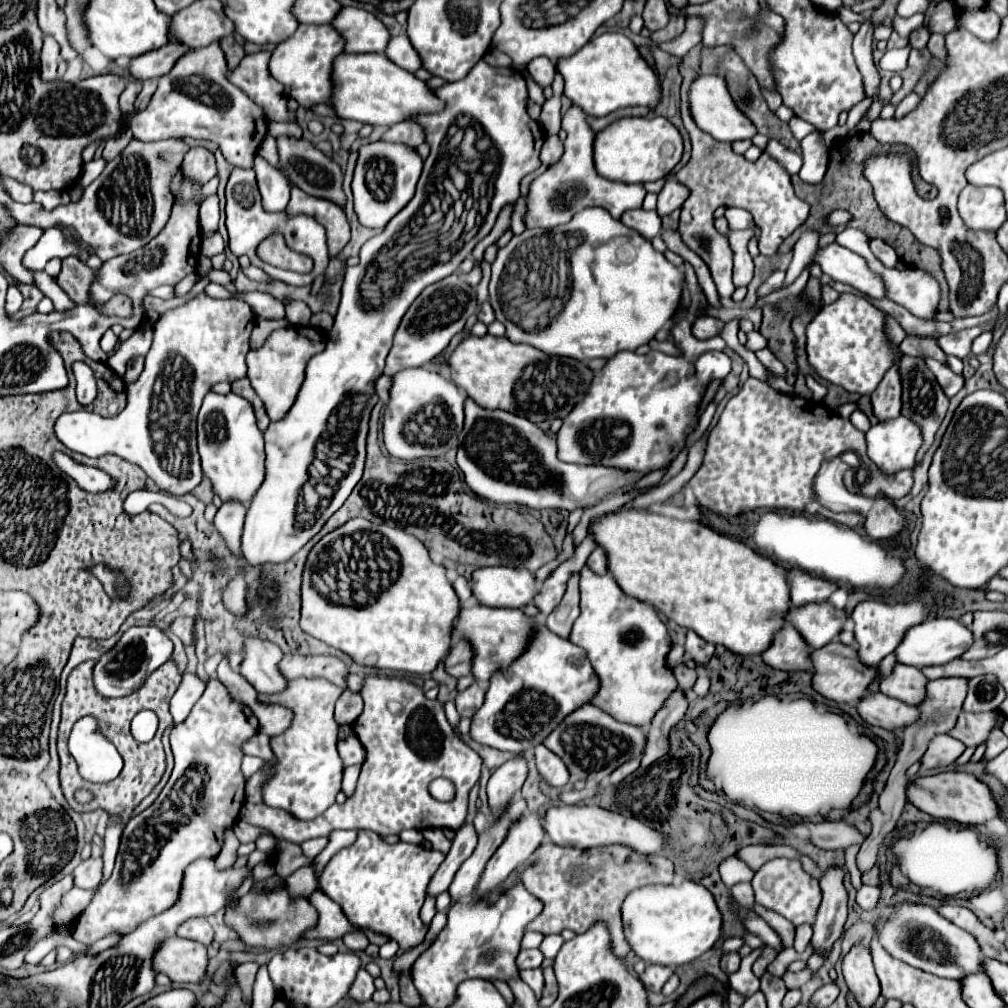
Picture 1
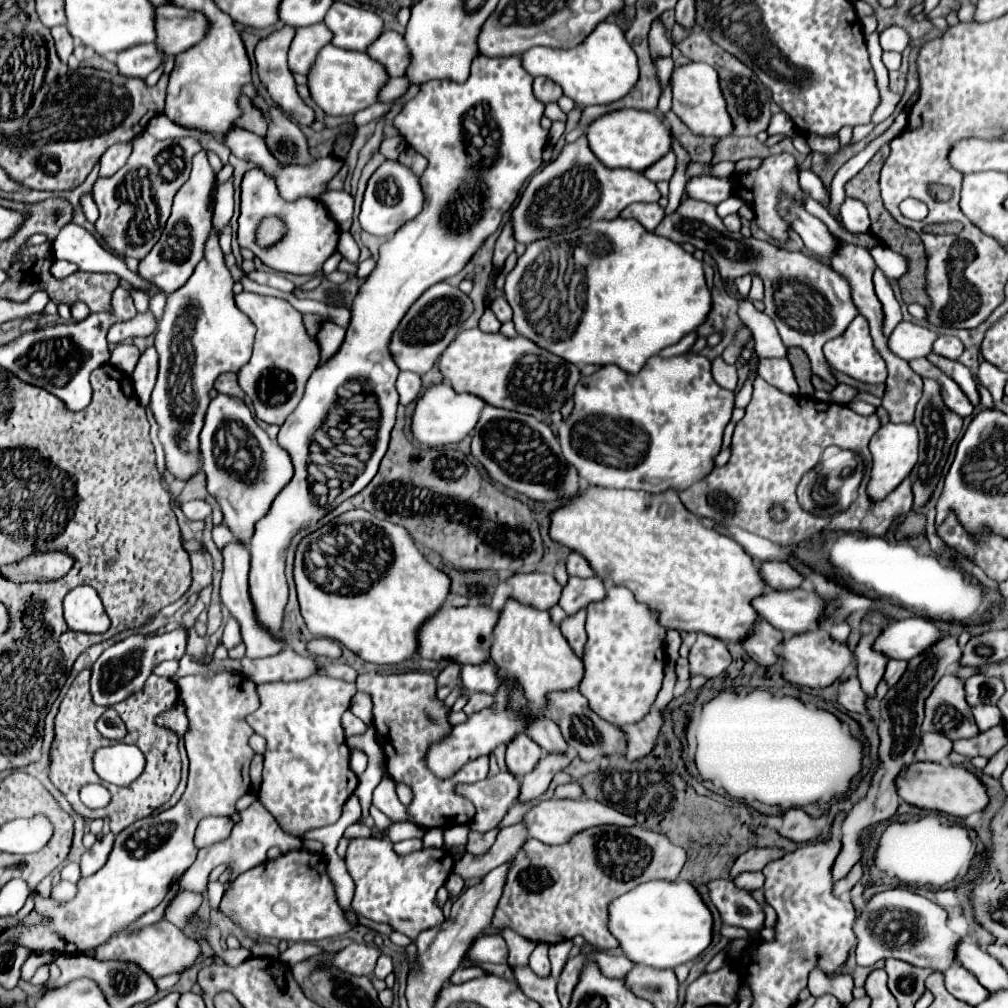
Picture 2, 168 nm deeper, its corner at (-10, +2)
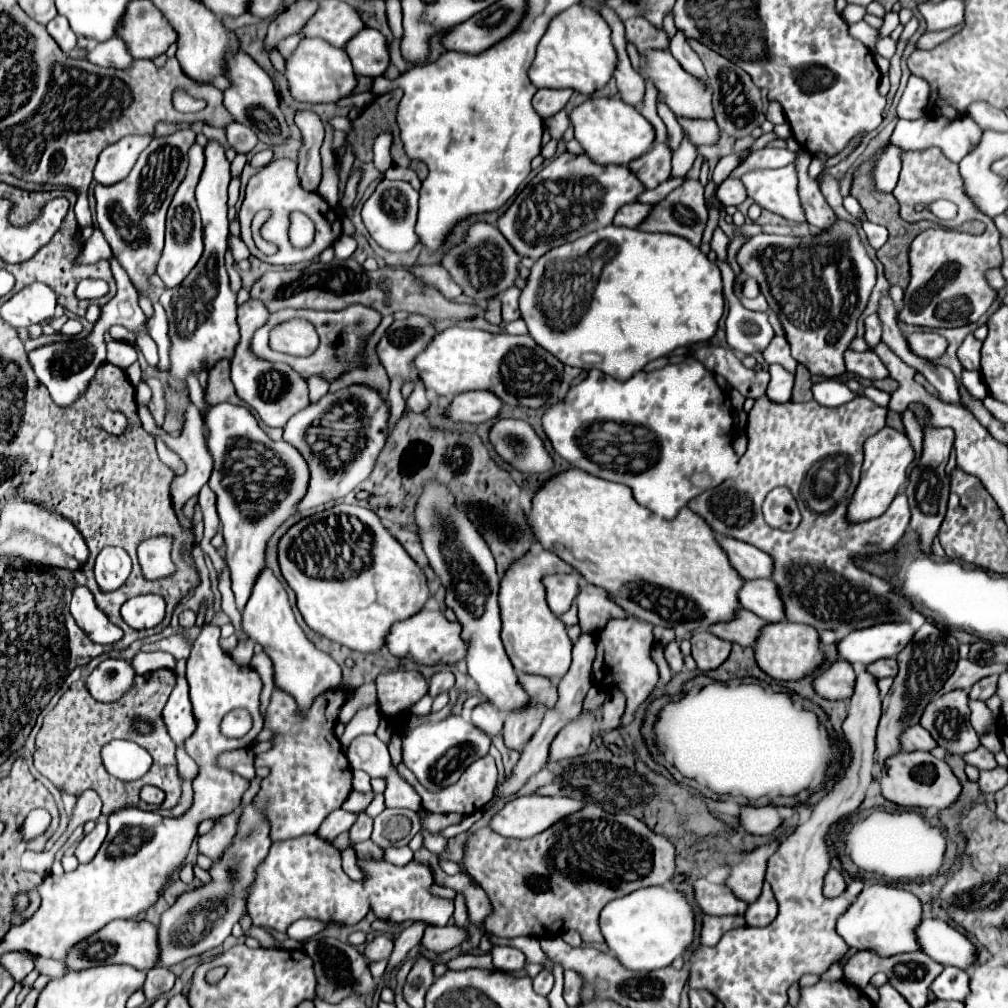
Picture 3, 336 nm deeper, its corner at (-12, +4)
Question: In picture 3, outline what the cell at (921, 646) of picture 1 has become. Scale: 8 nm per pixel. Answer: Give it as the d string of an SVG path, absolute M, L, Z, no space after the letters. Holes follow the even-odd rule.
M885 622L863 630L849 632L837 650L843 660L859 666L869 666L879 658L895 658L913 638L915 630L909 622Z

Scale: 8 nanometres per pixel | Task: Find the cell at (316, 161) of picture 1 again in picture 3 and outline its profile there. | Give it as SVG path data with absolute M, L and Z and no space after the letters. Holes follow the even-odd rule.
M245 52L235 54L229 60L229 70L227 70L227 78L233 80L233 86L229 90L225 90L225 106L227 110L235 116L235 120L243 126L249 126L257 138L265 144L269 144L271 148L277 148L281 144L285 144L291 138L291 130L289 124L285 122L283 110L279 106L279 96L273 88L271 78L263 72L263 68Z

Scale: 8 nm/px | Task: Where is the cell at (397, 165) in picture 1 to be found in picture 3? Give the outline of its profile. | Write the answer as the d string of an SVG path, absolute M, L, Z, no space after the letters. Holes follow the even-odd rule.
M383 178L375 192L369 196L369 200L363 204L361 216L363 222L371 234L371 238L385 250L391 252L407 252L411 250L419 240L415 234L415 222L417 222L417 202L419 202L419 192L401 180L387 180Z

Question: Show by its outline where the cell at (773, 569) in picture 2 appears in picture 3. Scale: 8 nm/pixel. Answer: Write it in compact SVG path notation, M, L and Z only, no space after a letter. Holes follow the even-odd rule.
M735 538L723 540L721 546L727 550L733 568L745 580L771 578L771 574L773 574L773 558L771 558L771 554L765 554L763 550L747 544L747 542L735 540Z

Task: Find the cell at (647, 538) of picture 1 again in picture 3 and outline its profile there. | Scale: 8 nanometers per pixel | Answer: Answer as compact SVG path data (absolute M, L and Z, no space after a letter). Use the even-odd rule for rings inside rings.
M571 468L551 478L535 494L529 524L545 550L553 550L589 584L605 588L609 598L625 612L651 622L653 626L675 628L681 624L687 632L695 632L697 628L709 628L713 624L733 620L741 608L737 594L745 580L731 566L727 552L713 538L713 530L707 522L689 508L681 508L673 520L659 518L641 506L625 484L595 478Z

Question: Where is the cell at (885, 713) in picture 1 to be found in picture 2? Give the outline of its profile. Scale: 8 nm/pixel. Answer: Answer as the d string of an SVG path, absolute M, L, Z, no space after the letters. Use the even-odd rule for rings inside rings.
M849 674L841 684L837 692L837 702L849 710L849 712L865 712L865 692L859 686L859 680L855 674Z

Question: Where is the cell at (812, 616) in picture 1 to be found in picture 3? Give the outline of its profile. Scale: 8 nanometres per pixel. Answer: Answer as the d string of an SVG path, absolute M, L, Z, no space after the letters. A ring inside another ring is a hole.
M771 578L747 580L739 592L739 602L745 610L757 614L765 622L783 622L785 606L779 596L777 584Z

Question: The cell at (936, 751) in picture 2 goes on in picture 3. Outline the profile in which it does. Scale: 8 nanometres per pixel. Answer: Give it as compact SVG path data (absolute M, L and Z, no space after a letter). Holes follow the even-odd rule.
M911 726L907 728L907 734L903 734L903 750L905 752L931 752L933 748L937 748L937 742L933 740L933 736L923 728L923 726Z

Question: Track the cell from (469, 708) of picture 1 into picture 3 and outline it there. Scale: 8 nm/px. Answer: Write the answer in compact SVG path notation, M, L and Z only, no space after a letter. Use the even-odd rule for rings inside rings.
M481 700L471 714L471 722L475 722L475 726L479 726L483 732L487 732L489 736L495 736L501 732L503 728L503 714L499 710L495 710L495 706L489 700Z

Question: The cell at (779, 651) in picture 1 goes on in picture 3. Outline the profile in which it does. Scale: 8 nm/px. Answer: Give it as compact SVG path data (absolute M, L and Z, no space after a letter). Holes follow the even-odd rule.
M739 610L739 614L731 622L725 622L721 626L711 626L709 630L723 640L755 648L763 626L765 626L765 622L757 614L749 614L747 610Z

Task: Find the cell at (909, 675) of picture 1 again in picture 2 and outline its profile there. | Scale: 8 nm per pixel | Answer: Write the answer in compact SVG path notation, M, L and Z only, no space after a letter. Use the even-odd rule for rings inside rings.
M889 660L887 666L885 666L885 674L883 674L883 680L889 684L889 686L895 686L899 682L899 678L903 676L907 668L907 662L905 660Z

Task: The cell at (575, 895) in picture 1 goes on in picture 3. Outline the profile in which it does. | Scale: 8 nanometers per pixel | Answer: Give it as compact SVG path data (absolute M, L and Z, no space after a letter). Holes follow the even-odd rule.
M589 804L587 810L563 818L551 830L529 840L501 838L491 828L475 832L467 842L463 866L475 882L487 892L495 914L487 918L487 930L499 938L561 936L565 930L581 934L583 942L605 942L599 928L599 914L607 902L621 898L645 886L665 886L675 874L675 846L669 838L655 834L647 824L631 814L607 814Z

